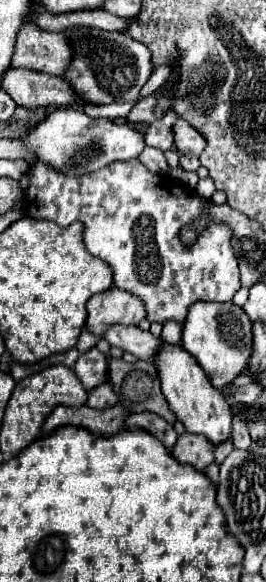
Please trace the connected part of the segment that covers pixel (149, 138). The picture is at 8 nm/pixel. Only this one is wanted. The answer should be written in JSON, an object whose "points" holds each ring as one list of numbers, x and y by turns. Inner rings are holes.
{"points":[[169,111,167,117,163,117,161,121,153,123,147,133,145,133,145,143,149,147,157,147,161,151,167,151,167,149,173,149,173,125,181,119,179,113,173,113]]}

